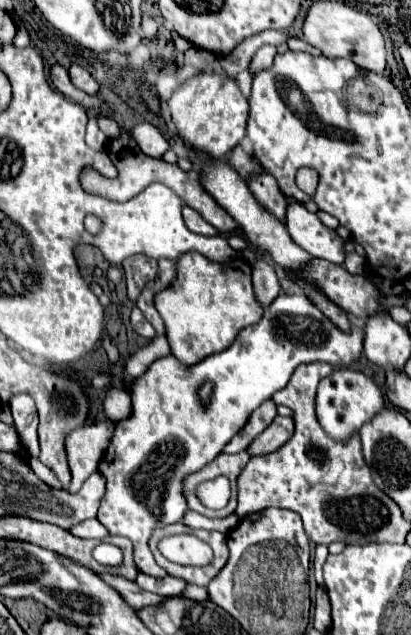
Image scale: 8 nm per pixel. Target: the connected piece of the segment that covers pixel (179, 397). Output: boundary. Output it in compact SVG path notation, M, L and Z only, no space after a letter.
M279 294L279 296L265 308L263 318L261 318L257 324L243 328L243 330L239 332L239 336L235 338L235 342L233 342L227 350L223 350L223 352L219 352L219 354L213 354L213 356L205 358L203 362L199 362L199 364L195 364L195 366L191 366L191 368L189 368L189 366L183 366L173 354L155 360L155 362L149 366L149 370L147 370L141 378L137 378L137 380L131 384L133 412L131 412L131 416L129 416L127 420L117 422L113 440L111 440L107 452L105 452L103 462L99 464L99 472L107 478L107 492L105 492L103 500L101 500L101 508L99 508L99 514L97 514L99 522L101 522L111 534L125 536L125 538L129 538L129 540L133 542L135 564L137 564L137 568L139 568L143 574L149 574L149 576L155 576L155 578L167 576L167 572L165 572L161 566L157 566L157 562L155 562L155 558L153 558L153 554L151 554L151 550L149 550L149 538L151 538L151 532L153 532L157 526L161 526L161 524L175 524L175 522L179 522L179 520L183 518L183 514L185 514L185 510L187 510L187 504L185 504L185 498L183 498L183 478L189 476L189 474L193 474L193 472L197 472L197 470L201 470L201 468L203 468L205 464L209 464L211 460L215 460L215 458L221 454L223 446L247 424L251 412L253 412L255 408L259 408L259 404L263 404L265 400L269 400L277 390L285 388L285 384L289 382L293 370L295 370L299 364L309 364L309 362L321 360L321 362L329 362L329 364L333 364L333 366L347 366L347 364L351 364L353 360L357 360L357 358L361 356L361 350L363 350L363 326L357 326L357 324L355 324L355 326L351 326L351 334L345 334L345 332L337 330L337 328L335 328L335 326L333 326L333 324L331 324L331 322L329 322L329 320L327 320L327 318L303 296L303 294Z

